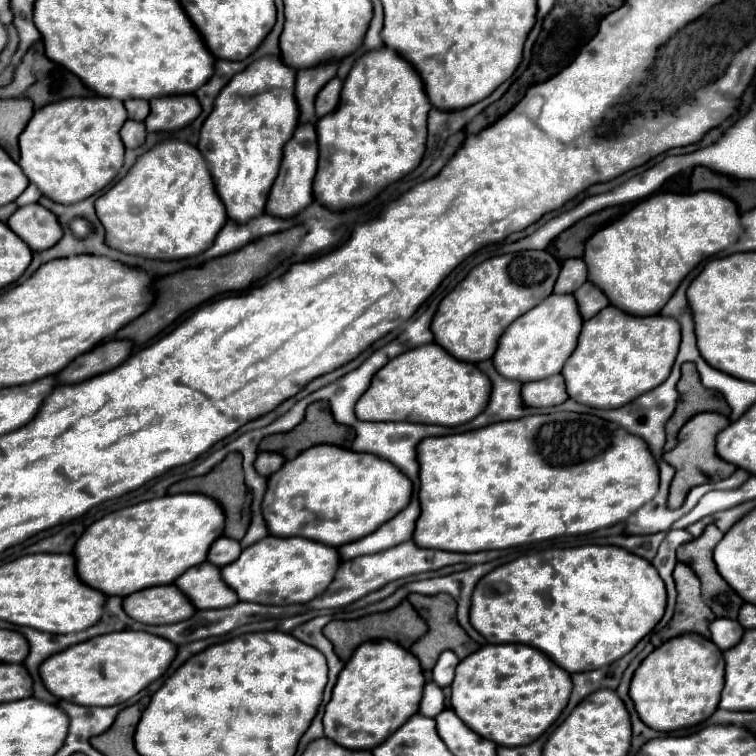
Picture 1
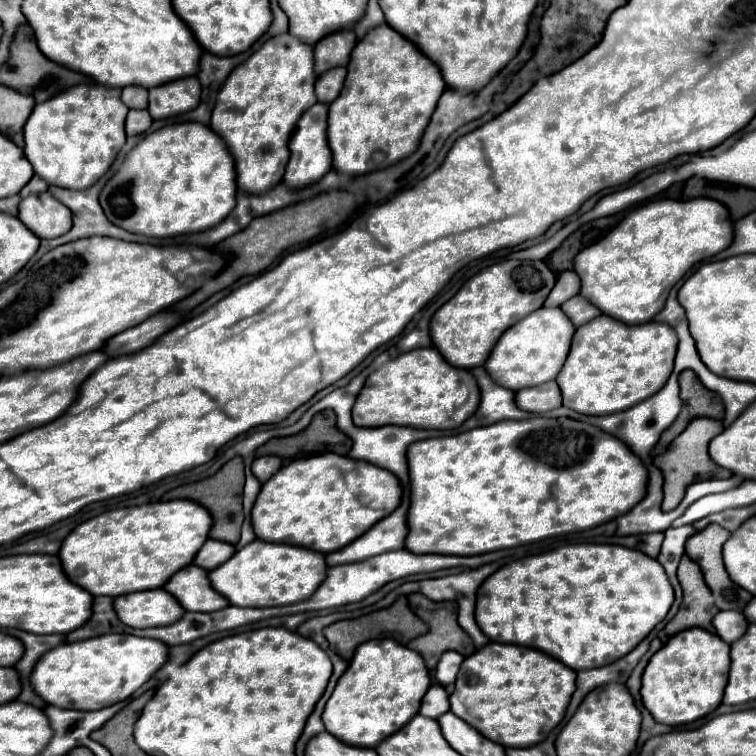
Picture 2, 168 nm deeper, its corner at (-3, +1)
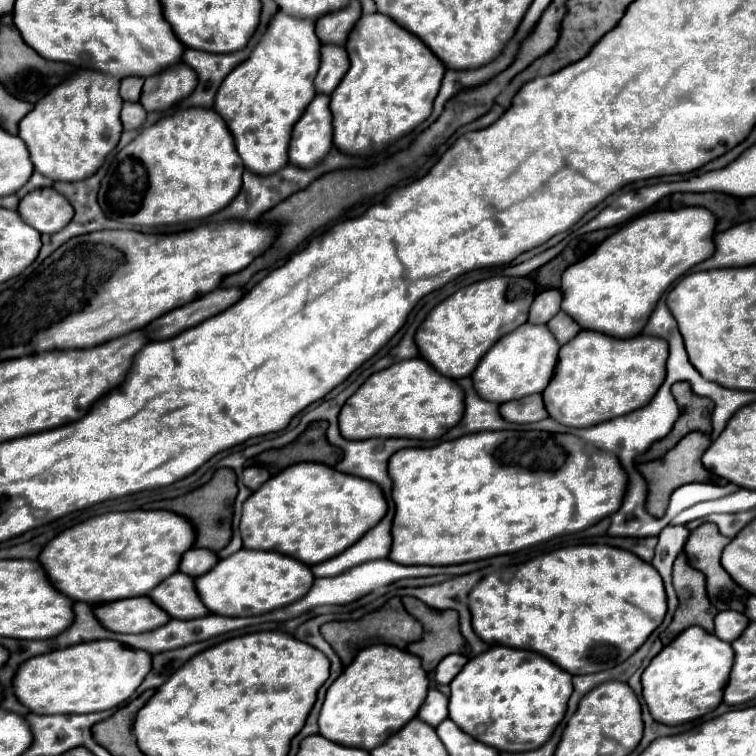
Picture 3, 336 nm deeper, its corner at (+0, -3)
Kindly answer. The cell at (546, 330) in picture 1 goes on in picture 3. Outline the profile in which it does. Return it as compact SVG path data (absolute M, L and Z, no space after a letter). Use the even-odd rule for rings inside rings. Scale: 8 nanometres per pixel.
M525 323L523 327L507 333L503 339L499 339L499 343L495 343L495 347L491 347L491 351L487 351L471 375L473 387L481 399L491 399L493 403L507 403L533 393L541 393L553 375L557 353L559 343L555 343L555 337L547 331L545 325Z

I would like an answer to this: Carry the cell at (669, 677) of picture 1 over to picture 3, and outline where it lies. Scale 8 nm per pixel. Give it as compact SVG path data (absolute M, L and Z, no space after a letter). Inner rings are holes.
M701 627L685 629L667 647L663 647L663 651L643 671L643 677L641 677L643 699L645 699L653 719L663 725L681 725L681 723L699 719L699 717L707 715L709 711L713 711L723 701L723 689L727 685L731 667L733 667L733 649L729 643L719 641L713 633L707 633Z

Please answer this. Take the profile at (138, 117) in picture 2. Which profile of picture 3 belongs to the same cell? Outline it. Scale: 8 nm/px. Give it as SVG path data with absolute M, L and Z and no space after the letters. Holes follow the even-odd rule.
M123 103L121 109L121 123L123 129L139 129L145 121L145 109L141 107L141 103Z

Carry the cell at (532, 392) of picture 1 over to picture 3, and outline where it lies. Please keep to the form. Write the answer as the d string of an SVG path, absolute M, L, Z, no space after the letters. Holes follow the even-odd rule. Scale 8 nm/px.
M529 395L529 397L517 399L517 401L503 403L499 407L499 413L509 423L535 423L535 421L541 421L547 417L541 395Z

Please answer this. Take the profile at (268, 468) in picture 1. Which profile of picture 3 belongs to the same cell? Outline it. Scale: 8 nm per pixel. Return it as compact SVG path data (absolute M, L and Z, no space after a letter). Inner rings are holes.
M247 467L247 469L243 471L243 483L245 483L245 487L249 487L251 491L259 489L267 479L269 479L269 473L267 473L267 469L263 469L263 467Z

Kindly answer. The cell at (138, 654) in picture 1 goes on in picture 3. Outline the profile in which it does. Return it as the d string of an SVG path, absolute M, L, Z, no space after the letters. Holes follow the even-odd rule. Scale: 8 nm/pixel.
M111 639L89 641L23 661L13 677L13 691L31 713L95 713L115 709L129 699L149 671L151 655L147 651L135 651Z

